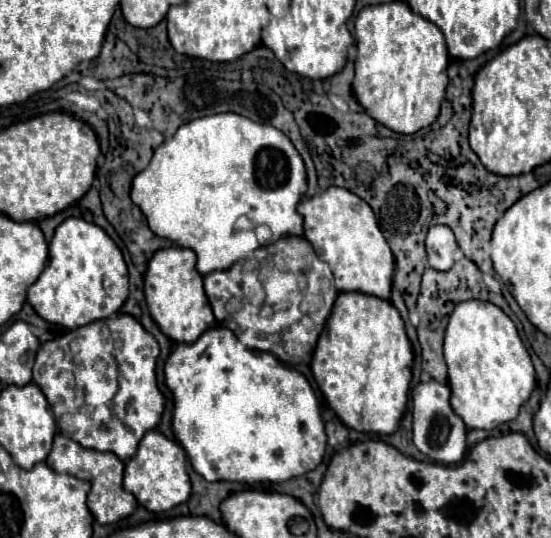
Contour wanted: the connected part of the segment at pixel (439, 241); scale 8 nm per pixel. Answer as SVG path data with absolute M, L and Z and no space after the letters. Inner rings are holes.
M432 226L426 236L428 264L434 270L450 270L454 264L454 252L458 244L454 232L448 226Z

